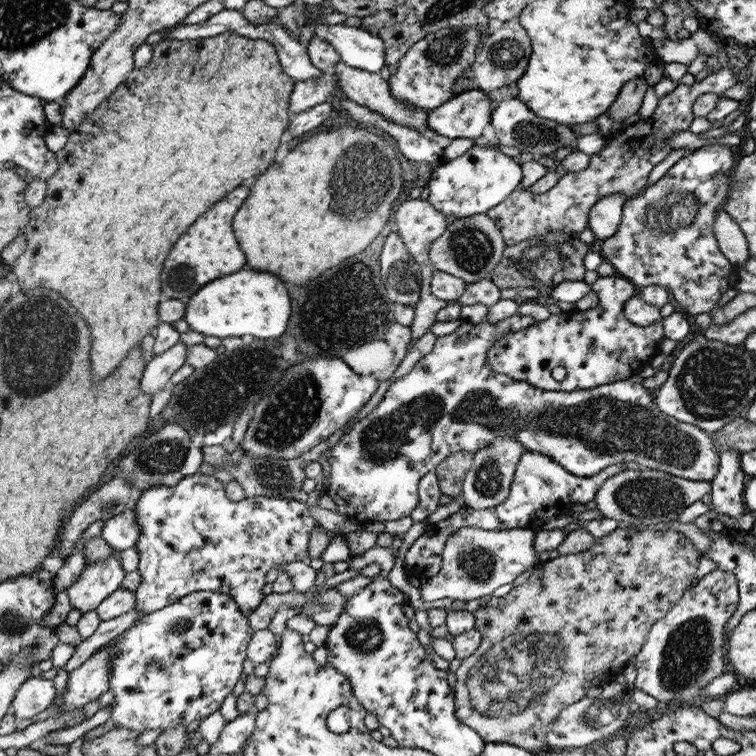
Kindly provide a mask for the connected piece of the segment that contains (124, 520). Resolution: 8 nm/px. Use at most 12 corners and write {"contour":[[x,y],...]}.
{"contour":[[134,509],[104,522],[112,550],[136,545],[142,534]]}

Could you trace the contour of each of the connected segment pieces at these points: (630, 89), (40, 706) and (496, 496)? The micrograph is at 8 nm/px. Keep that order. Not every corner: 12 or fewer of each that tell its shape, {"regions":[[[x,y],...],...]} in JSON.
{"regions":[[[628,82],[607,115],[622,123],[637,114],[649,85]],[[30,677],[7,714],[32,719],[55,701],[53,680]],[[496,438],[473,456],[465,475],[465,506],[487,510],[510,495],[528,450]]]}

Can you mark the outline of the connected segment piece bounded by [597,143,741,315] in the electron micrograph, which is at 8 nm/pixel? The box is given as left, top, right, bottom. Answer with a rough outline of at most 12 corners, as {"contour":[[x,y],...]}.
{"contour":[[733,148],[686,154],[597,250],[638,289],[709,312],[739,270],[713,225]]}

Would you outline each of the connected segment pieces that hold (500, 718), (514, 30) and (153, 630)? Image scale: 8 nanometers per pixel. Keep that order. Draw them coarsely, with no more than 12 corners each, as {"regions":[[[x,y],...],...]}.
{"regions":[[[617,528],[482,602],[455,716],[548,744],[697,581],[676,530]],[[519,16],[486,36],[471,64],[486,93],[517,84],[531,42]],[[196,591],[116,637],[114,728],[220,711],[255,631]]]}

